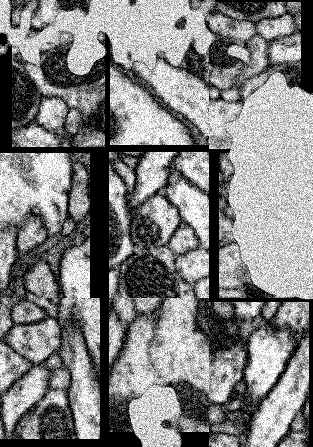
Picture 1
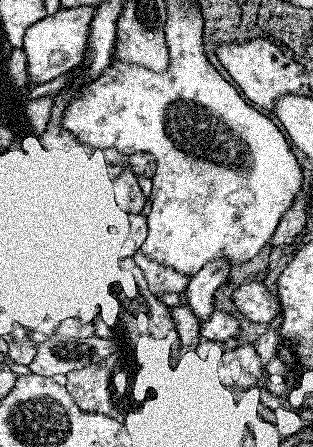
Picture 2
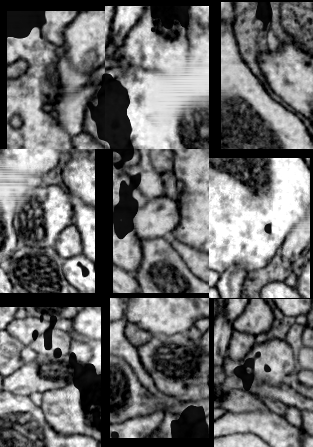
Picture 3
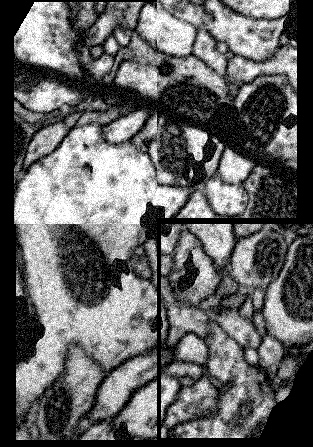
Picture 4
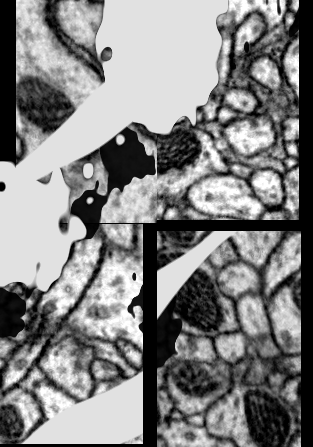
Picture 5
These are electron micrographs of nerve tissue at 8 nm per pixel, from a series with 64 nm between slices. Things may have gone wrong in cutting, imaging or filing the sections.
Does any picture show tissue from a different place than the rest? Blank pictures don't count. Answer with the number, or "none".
none

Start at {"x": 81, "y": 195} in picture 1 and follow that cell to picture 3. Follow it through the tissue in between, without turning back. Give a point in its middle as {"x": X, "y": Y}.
{"x": 300, "y": 237}

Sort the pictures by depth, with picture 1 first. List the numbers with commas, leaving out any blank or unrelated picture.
1, 5, 4, 2, 3

